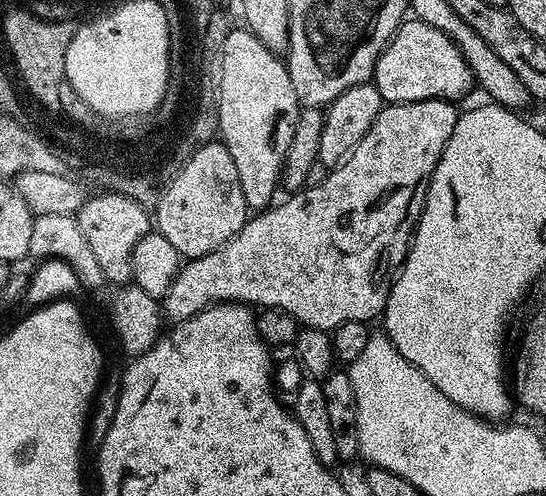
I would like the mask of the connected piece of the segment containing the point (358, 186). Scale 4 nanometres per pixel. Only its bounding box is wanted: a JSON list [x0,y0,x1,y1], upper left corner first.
[164,100,460,333]

